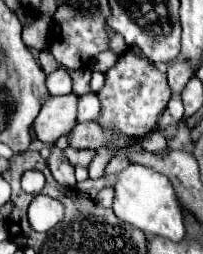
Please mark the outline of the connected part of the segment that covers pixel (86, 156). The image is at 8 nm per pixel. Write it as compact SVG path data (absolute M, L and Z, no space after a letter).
M65 148L65 156L73 166L89 166L95 156L95 150L77 150L77 148Z

